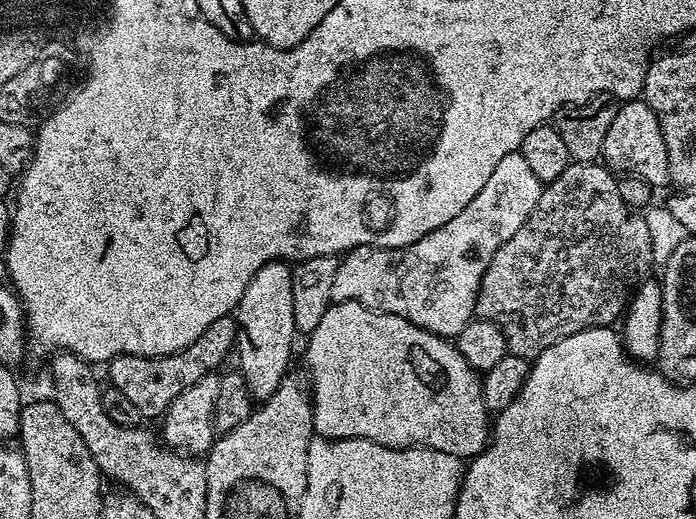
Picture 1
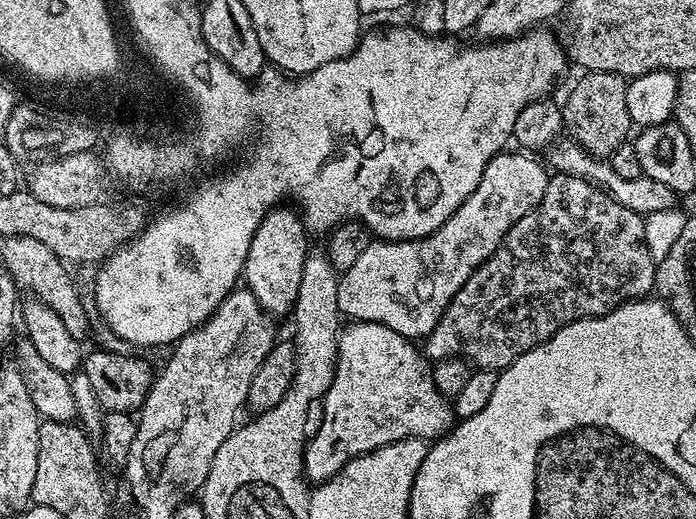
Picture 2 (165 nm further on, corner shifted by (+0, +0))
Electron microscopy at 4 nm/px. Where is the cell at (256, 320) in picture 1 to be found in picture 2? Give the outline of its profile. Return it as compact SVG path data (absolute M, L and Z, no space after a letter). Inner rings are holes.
M277 206L260 223L254 242L250 242L250 254L246 254L242 280L273 318L287 317L296 307L298 286L302 283L302 266L310 251L307 238L304 221L299 215L291 207Z

